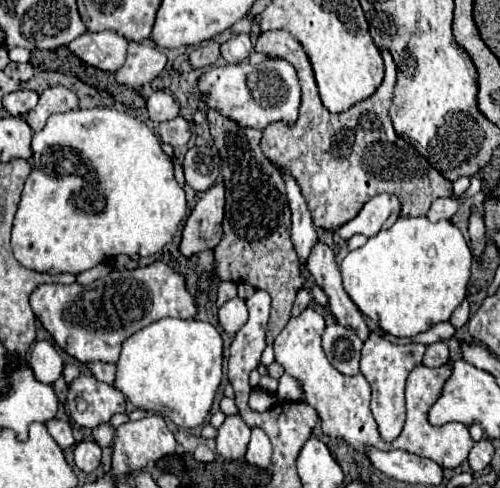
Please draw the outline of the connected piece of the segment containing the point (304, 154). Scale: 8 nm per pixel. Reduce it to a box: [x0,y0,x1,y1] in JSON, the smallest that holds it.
[255,32,453,232]

